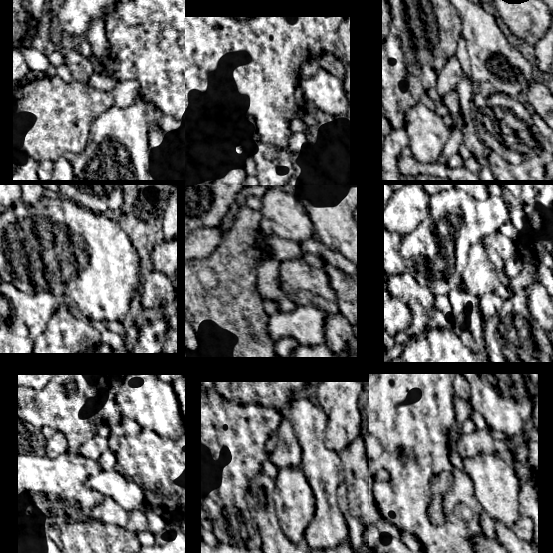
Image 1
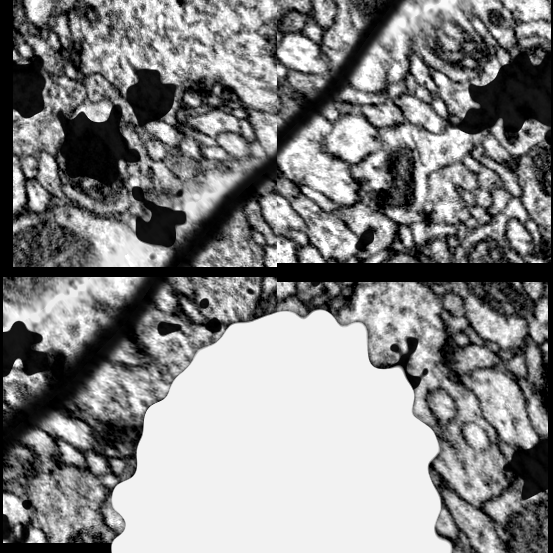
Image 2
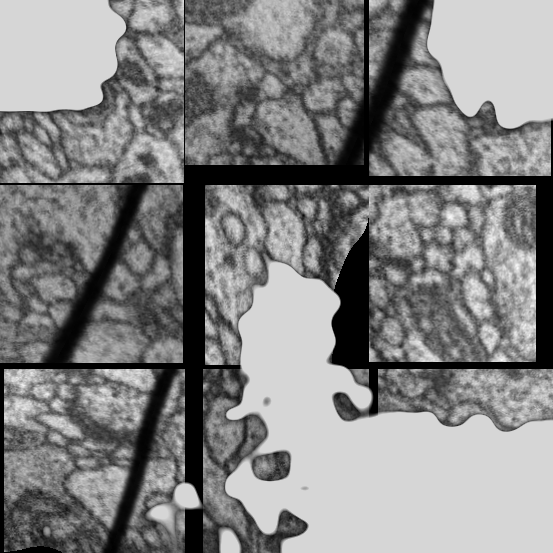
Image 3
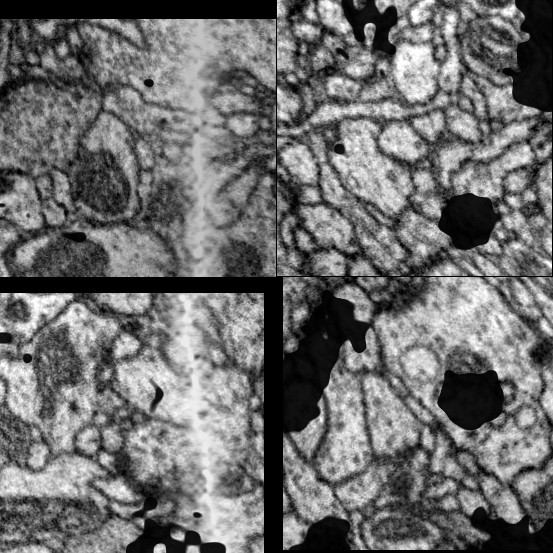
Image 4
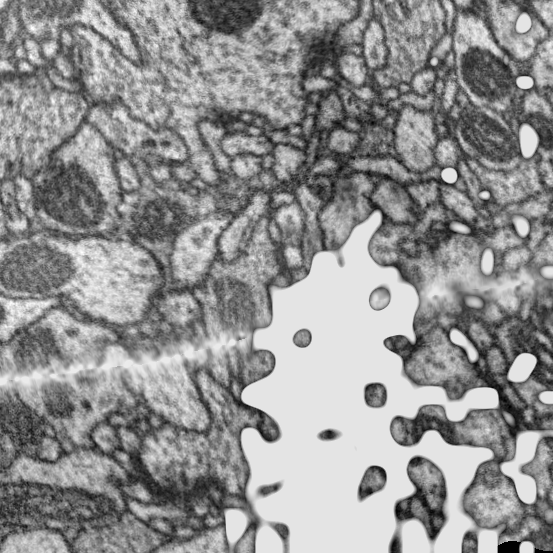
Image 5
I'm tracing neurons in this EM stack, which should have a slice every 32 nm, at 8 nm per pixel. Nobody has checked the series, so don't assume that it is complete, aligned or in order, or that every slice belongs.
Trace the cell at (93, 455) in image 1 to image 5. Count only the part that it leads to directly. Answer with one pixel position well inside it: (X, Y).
(105, 439)

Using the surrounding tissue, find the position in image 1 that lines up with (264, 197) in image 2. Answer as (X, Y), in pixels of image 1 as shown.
(285, 264)

